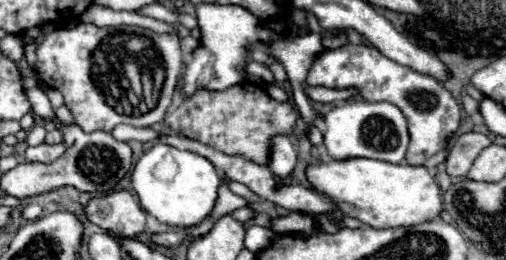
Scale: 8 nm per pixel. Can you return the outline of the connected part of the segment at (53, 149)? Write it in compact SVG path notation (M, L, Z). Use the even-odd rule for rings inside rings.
M60 142L60 144L38 144L38 146L30 146L26 150L26 160L28 162L42 162L42 164L48 164L48 162L54 162L58 160L62 154L66 152L66 144Z

